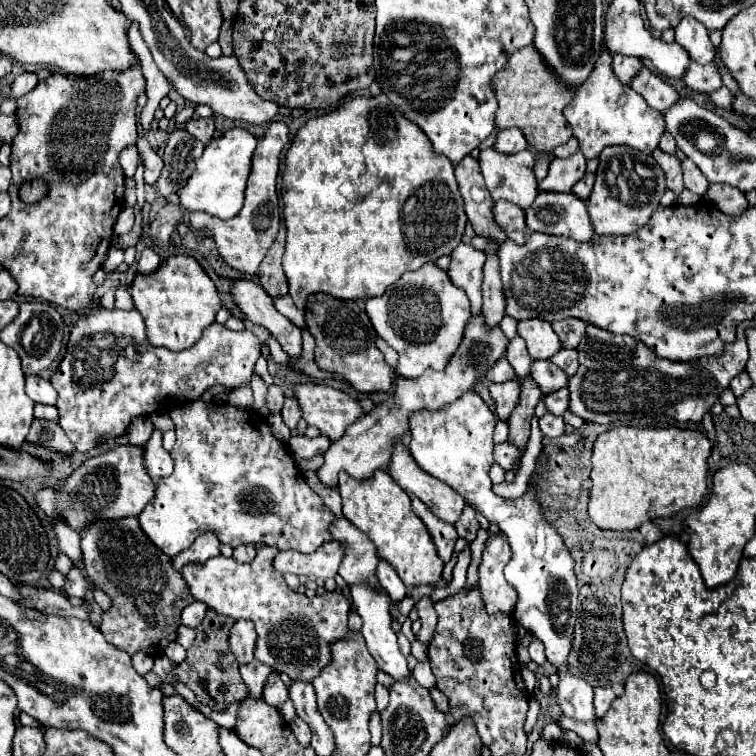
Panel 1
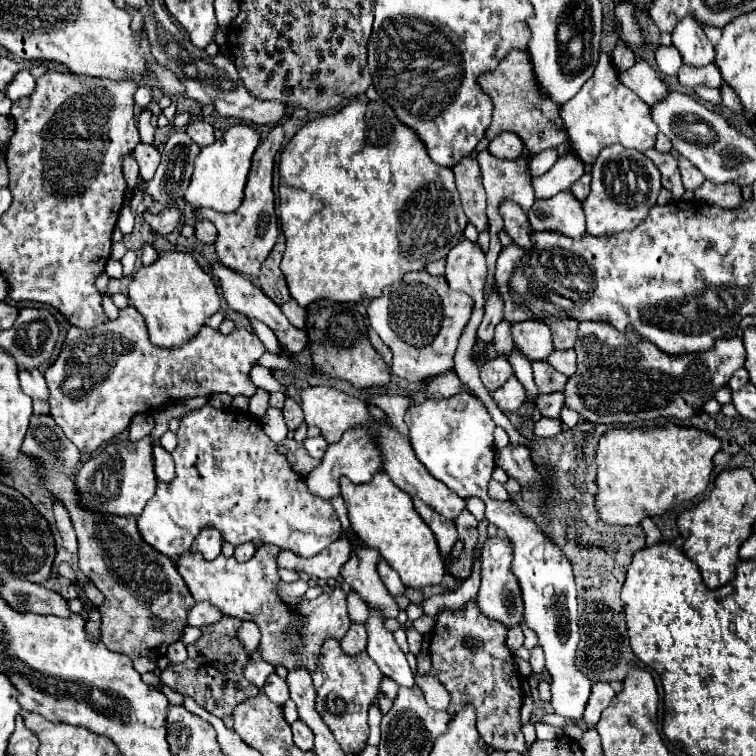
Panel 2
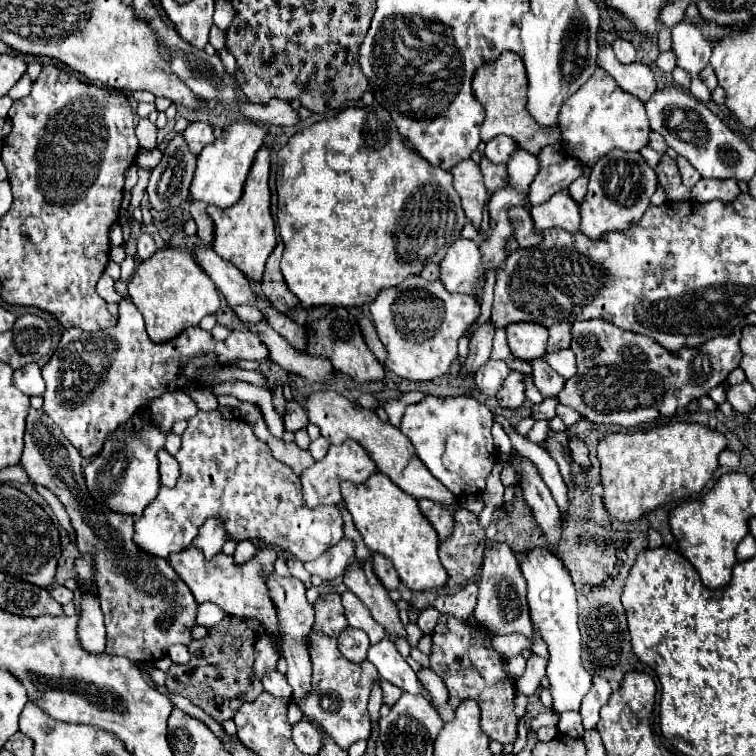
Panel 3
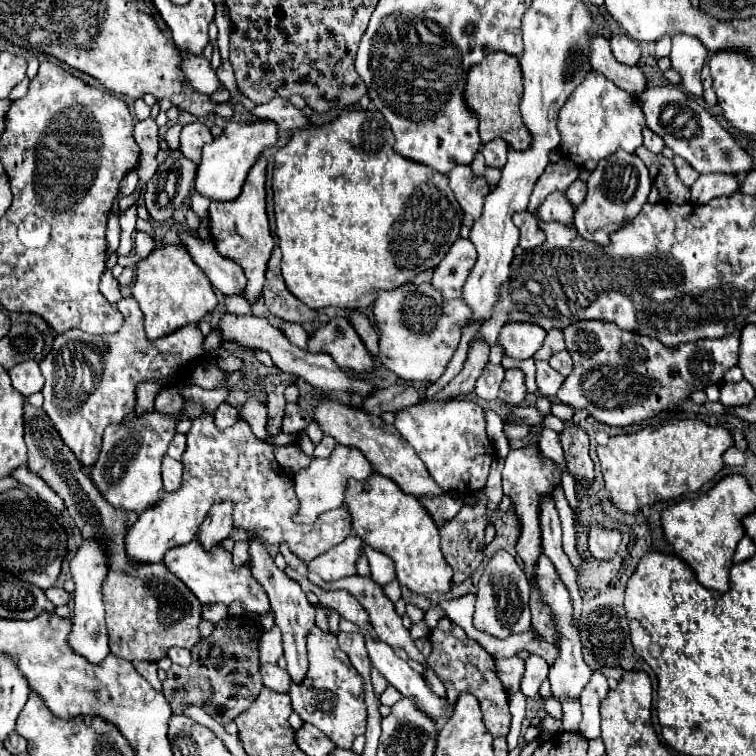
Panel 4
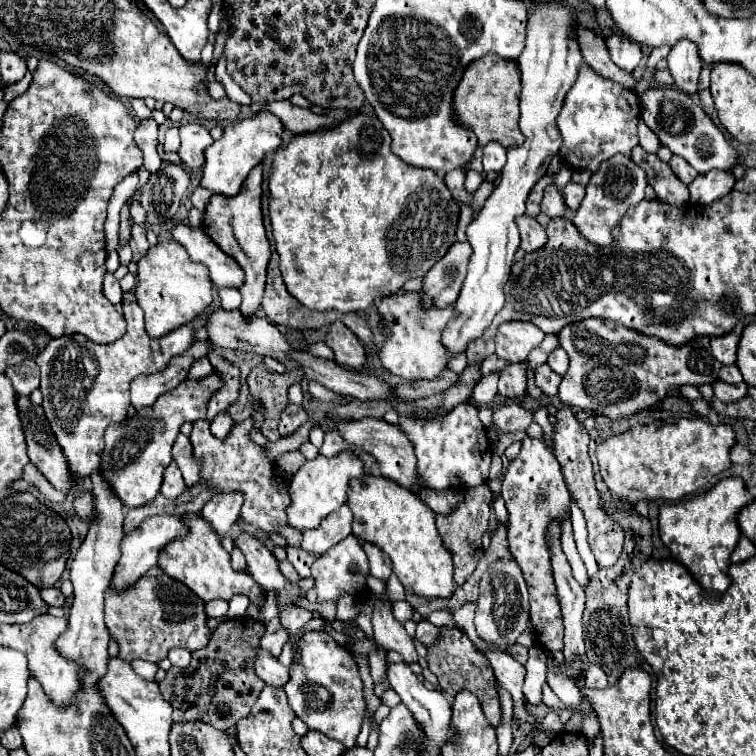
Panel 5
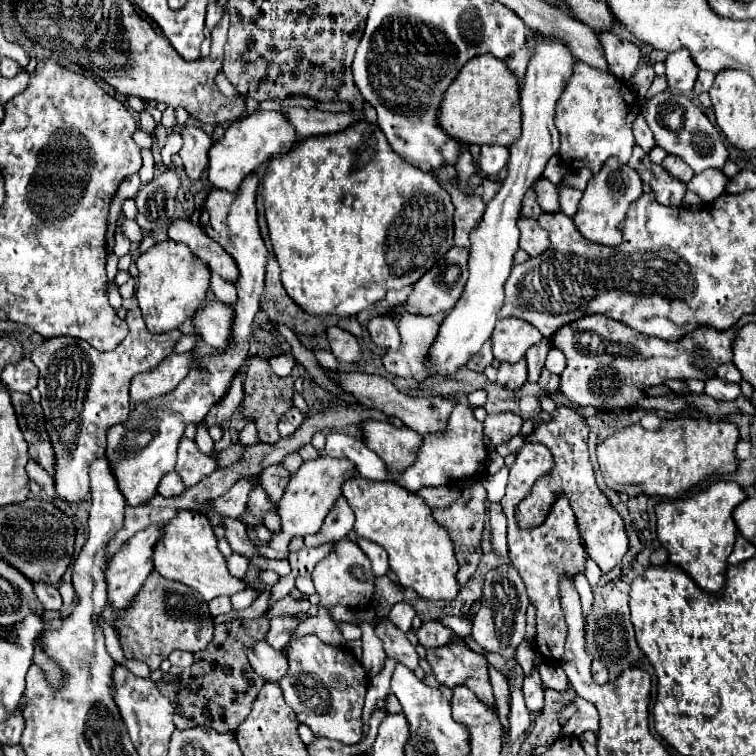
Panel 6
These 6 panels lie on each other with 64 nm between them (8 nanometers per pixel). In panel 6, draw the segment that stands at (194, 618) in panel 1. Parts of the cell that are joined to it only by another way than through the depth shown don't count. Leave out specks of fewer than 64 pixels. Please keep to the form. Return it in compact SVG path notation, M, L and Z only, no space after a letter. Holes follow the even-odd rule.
M220 596L220 598L214 598L212 602L208 602L208 608L210 608L210 614L212 614L212 616L228 614L228 612L232 610L232 606L230 606L230 598L228 598L228 596Z

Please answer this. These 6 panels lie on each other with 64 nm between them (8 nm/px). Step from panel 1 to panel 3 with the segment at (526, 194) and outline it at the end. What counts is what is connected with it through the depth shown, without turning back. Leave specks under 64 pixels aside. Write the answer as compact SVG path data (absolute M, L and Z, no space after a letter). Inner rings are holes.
M482 154L480 170L484 174L484 184L486 184L488 194L496 192L496 188L500 188L500 184L504 184L504 176L508 176L508 170L504 168L504 164L492 164L484 154ZM491 268L487 274L486 281L483 288L483 296L480 301L480 316L478 317L476 324L473 327L468 328L465 332L474 334L484 322L488 321L491 317L491 308L494 298L494 286L496 282L496 274L493 268Z

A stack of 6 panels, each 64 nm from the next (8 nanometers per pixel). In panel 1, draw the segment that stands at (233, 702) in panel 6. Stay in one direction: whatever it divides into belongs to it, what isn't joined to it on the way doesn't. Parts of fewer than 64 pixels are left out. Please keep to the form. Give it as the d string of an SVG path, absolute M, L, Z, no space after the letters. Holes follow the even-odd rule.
M208 610L200 628L196 628L196 640L190 646L186 660L176 666L176 676L190 690L194 690L196 698L202 704L210 706L212 710L224 710L228 704L238 702L238 700L246 698L246 694L248 694L246 684L242 682L240 672L238 672L238 662L228 648L228 632L230 632L232 624L234 624L232 618L226 618L226 616L220 616L212 610Z

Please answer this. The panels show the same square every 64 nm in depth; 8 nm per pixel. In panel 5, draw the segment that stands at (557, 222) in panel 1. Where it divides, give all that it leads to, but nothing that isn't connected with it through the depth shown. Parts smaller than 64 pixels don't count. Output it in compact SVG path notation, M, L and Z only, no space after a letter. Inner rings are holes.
M554 186L546 188L544 200L540 202L540 206L542 206L542 212L544 212L546 216L550 216L550 218L562 218L562 216L566 216L566 212L568 212L568 206L564 204L562 192L556 190Z

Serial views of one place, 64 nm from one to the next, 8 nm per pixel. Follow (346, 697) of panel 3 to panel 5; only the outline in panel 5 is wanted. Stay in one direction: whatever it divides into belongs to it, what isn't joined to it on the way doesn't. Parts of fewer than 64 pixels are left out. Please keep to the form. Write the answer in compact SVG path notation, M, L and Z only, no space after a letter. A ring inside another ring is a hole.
M310 630L300 640L300 666L290 666L290 680L284 686L290 708L308 728L324 732L328 738L338 740L344 748L352 748L360 734L366 704L362 696L362 682L358 666L348 650L344 650L330 634Z

